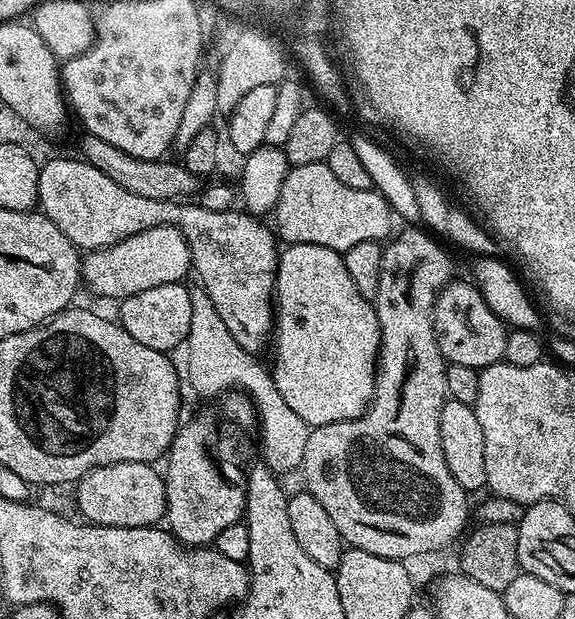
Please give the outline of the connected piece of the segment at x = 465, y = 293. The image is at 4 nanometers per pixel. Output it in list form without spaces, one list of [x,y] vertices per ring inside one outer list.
[[[460,278],[454,279],[438,295],[437,306],[433,309],[433,333],[446,362],[458,364],[459,366],[471,366],[480,370],[504,361],[505,347],[507,346],[510,329],[491,310],[491,306],[487,306],[487,302],[483,298],[481,291],[478,290],[477,285],[468,279],[465,280],[460,280]]]

